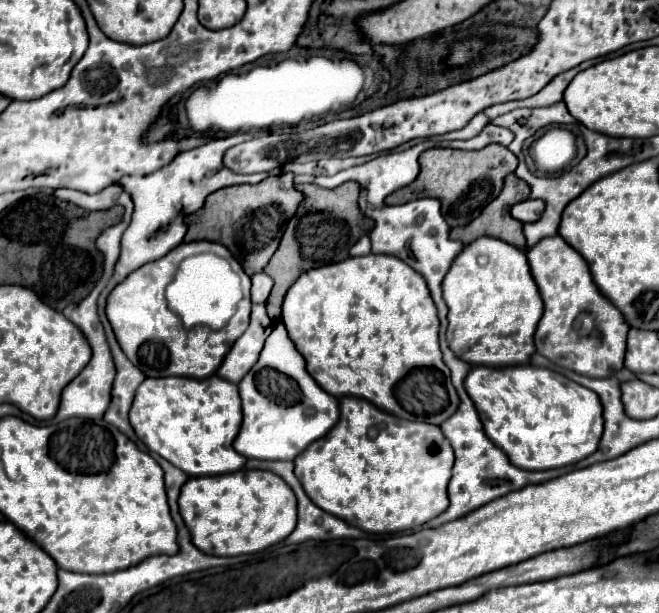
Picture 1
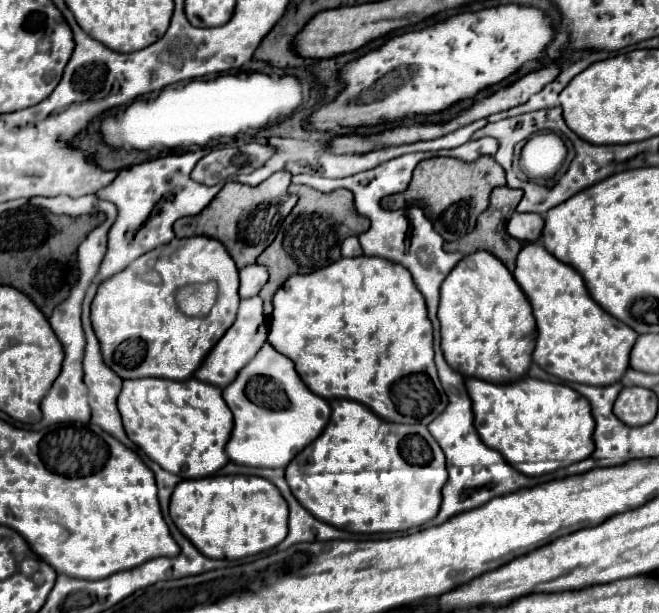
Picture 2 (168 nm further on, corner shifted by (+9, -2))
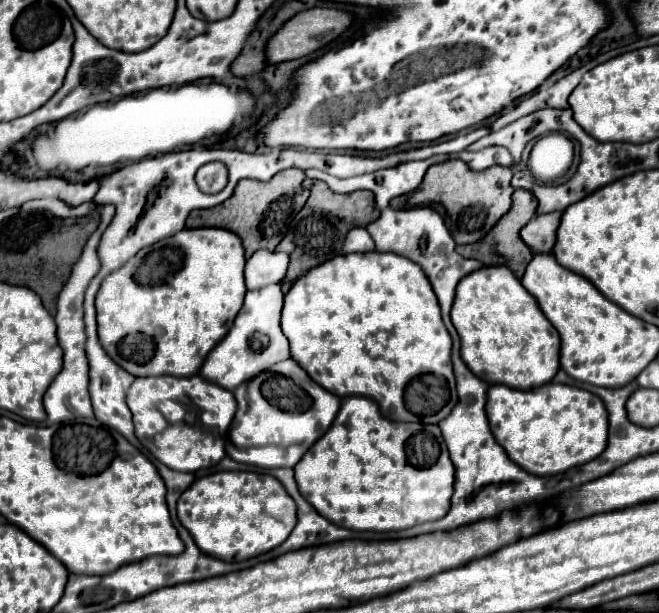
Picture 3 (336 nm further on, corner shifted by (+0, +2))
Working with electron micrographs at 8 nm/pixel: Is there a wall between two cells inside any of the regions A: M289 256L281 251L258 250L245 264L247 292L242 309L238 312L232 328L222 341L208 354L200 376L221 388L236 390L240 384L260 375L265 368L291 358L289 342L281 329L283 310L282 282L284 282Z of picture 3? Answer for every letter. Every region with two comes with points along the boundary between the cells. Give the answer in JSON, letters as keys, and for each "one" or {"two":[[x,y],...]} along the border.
{"A":{"two":[[281,283],[270,283],[258,289],[247,291]]}}

